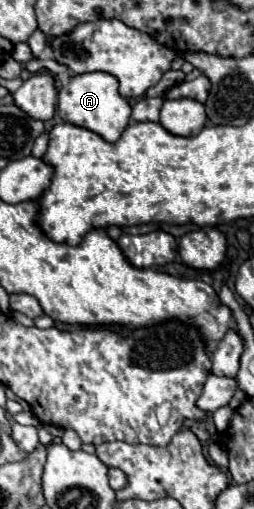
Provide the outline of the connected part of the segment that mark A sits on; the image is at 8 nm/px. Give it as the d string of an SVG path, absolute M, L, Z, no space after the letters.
M85 72L71 76L69 84L59 90L57 112L65 122L89 128L107 142L117 142L131 120L131 106L119 94L119 80L107 72Z

